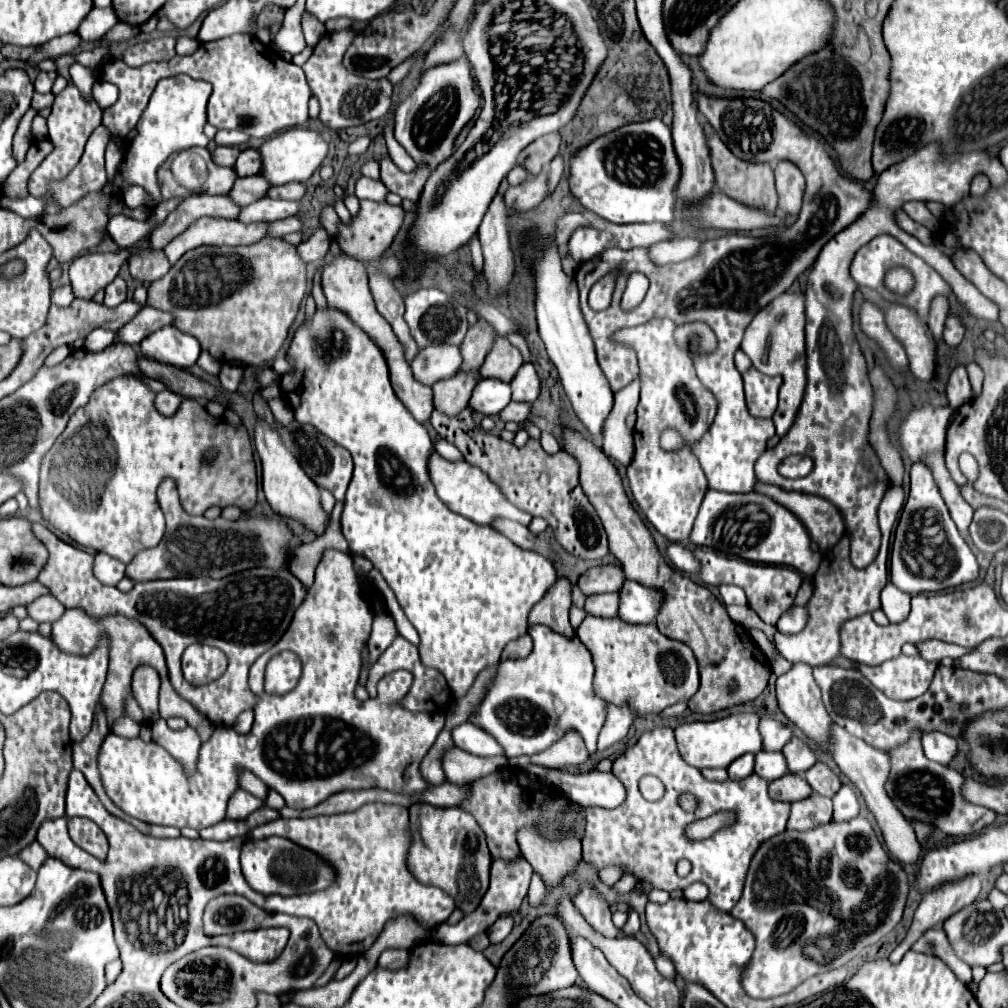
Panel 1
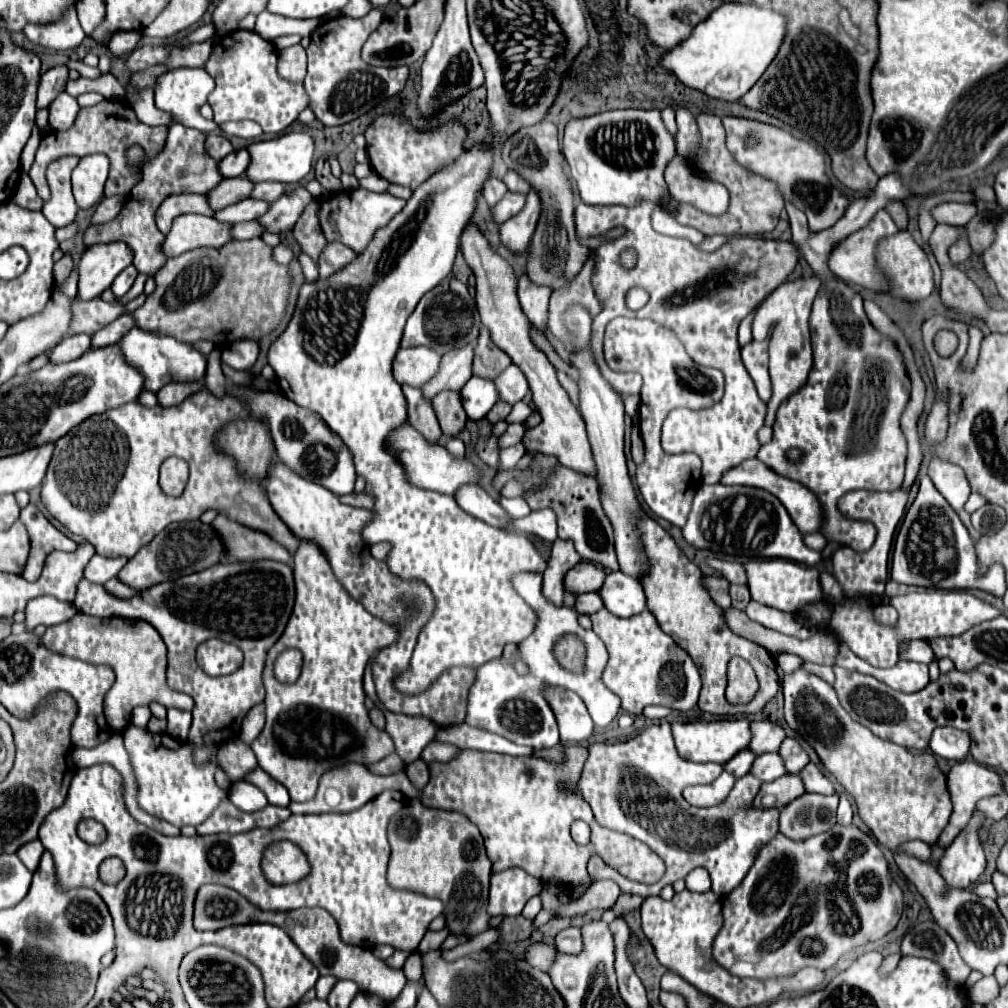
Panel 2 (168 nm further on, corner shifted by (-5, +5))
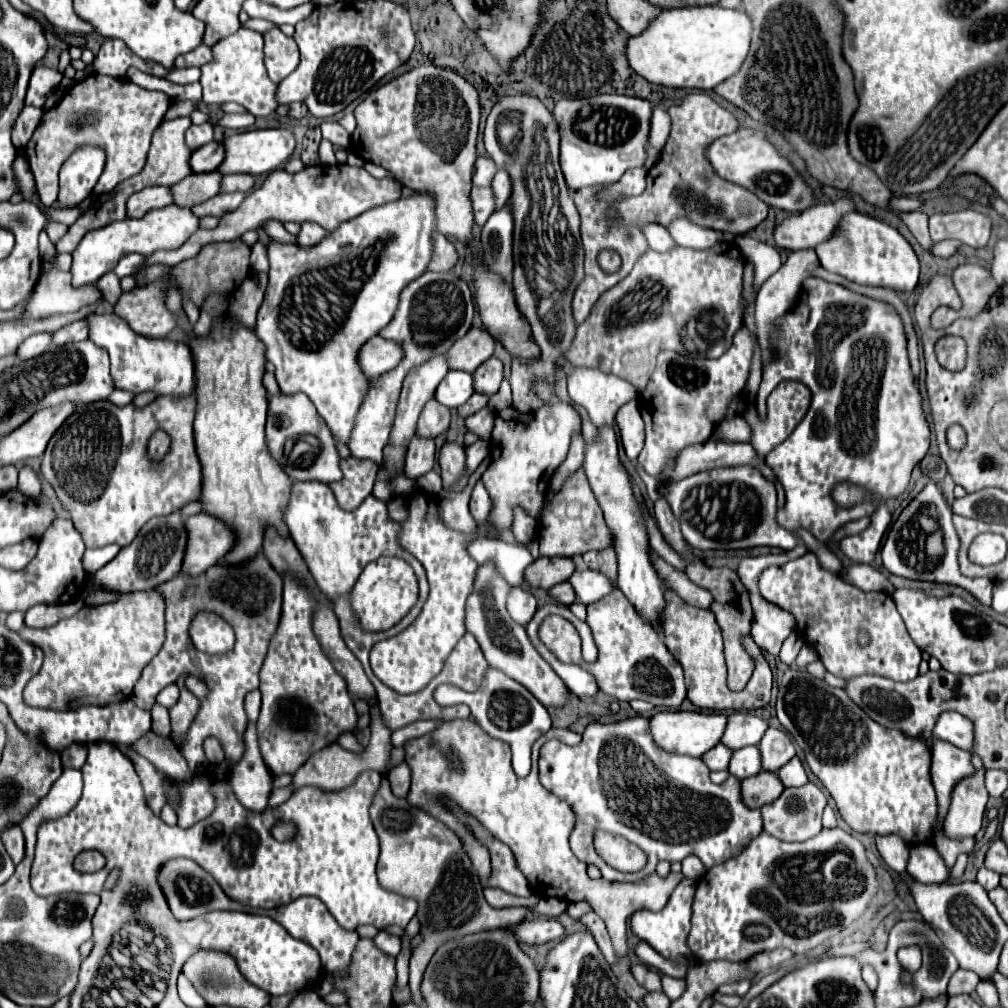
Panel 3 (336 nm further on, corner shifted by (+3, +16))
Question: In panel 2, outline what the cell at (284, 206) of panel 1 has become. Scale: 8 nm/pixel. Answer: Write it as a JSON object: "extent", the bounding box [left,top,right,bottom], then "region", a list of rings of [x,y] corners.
{"extent":[213,199,269,223],"region":[[[243,199],[235,205],[229,205],[221,211],[217,211],[213,217],[223,221],[223,223],[241,223],[241,221],[253,221],[257,217],[261,217],[267,211],[269,203],[265,201],[255,201],[255,199]]]}

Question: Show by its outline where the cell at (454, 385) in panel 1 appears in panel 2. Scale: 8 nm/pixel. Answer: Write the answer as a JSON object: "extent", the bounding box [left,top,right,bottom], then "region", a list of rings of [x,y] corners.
{"extent":[433,391,467,437],"region":[[[443,391],[441,395],[437,395],[433,399],[433,409],[435,409],[435,415],[437,415],[437,421],[441,425],[443,435],[453,437],[453,435],[457,435],[465,427],[467,415],[461,409],[459,393]]]}

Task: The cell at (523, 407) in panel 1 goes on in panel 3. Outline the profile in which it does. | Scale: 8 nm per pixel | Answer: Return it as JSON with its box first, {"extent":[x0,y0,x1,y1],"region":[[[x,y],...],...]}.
{"extent":[457,392,489,418],"region":[[[475,392],[461,408],[457,408],[459,410],[459,414],[463,416],[463,418],[467,418],[467,416],[471,416],[471,414],[475,414],[475,412],[479,412],[481,408],[485,408],[487,406],[487,402],[489,402],[489,396],[485,396],[485,394],[479,394],[479,392]]]}

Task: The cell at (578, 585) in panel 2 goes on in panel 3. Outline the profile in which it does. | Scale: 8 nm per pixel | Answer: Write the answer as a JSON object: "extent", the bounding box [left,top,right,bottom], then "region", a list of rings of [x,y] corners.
{"extent":[525,558,575,590],"region":[[[537,558],[527,570],[525,580],[527,586],[541,586],[545,590],[553,588],[555,584],[561,584],[569,580],[569,576],[575,572],[575,562],[571,558]]]}

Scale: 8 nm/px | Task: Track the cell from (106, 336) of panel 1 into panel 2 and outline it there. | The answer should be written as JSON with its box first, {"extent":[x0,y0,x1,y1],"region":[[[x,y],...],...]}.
{"extent":[47,333,89,363],"region":[[[77,333],[71,337],[65,337],[61,343],[57,343],[49,353],[47,359],[49,363],[65,363],[81,357],[89,349],[89,335]]]}

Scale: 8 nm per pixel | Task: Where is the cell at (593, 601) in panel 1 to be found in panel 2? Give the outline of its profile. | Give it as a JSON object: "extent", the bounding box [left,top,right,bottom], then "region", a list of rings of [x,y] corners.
{"extent":[575,593,601,615],"region":[[[583,593],[583,595],[577,595],[577,601],[575,601],[575,611],[577,613],[585,613],[585,615],[591,615],[595,611],[601,609],[601,597],[597,593]]]}

